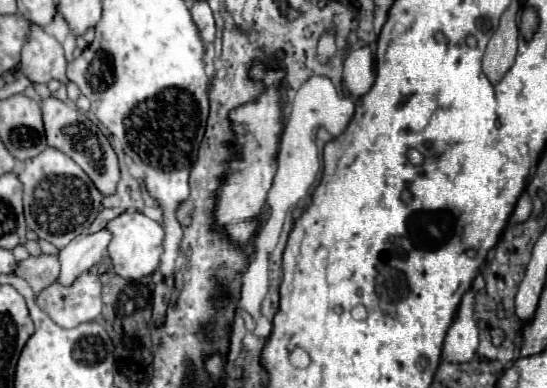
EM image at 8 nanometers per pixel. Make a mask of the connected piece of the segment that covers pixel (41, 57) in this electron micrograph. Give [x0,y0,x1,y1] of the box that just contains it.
[20,25,66,83]

